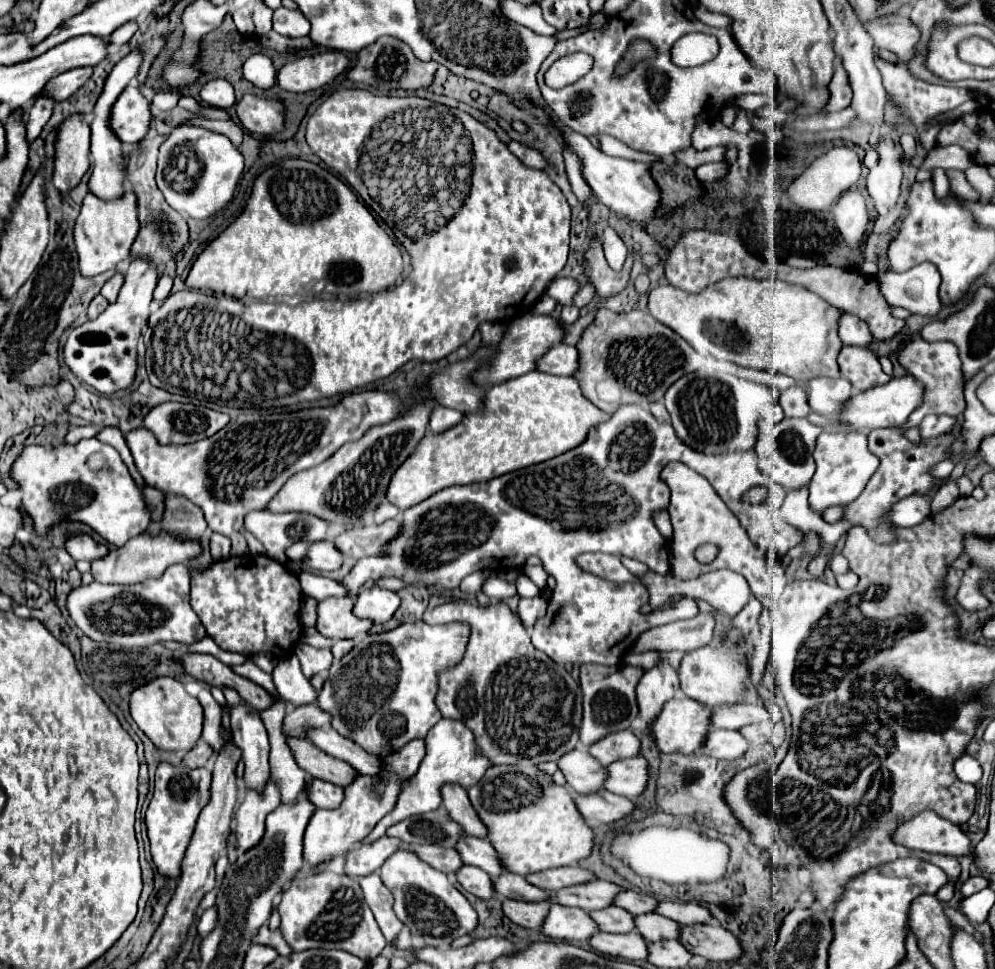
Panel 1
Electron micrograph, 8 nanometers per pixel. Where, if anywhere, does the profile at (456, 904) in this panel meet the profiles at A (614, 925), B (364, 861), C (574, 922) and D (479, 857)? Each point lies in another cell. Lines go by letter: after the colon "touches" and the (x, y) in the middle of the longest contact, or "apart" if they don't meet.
A: apart
B: touches (387, 858)
C: apart
D: apart

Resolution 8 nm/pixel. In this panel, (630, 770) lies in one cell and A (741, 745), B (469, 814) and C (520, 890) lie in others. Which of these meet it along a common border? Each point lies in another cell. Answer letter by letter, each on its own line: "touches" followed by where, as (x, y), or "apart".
A: apart
B: apart
C: apart

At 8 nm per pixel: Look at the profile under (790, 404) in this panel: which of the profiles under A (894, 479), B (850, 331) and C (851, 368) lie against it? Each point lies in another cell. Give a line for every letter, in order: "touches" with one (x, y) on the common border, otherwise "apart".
A: apart
B: apart
C: apart

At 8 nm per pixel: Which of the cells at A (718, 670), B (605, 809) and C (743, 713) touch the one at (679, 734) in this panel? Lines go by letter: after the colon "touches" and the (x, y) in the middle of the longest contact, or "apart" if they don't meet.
A: touches (696, 700)
B: apart
C: touches (710, 717)

